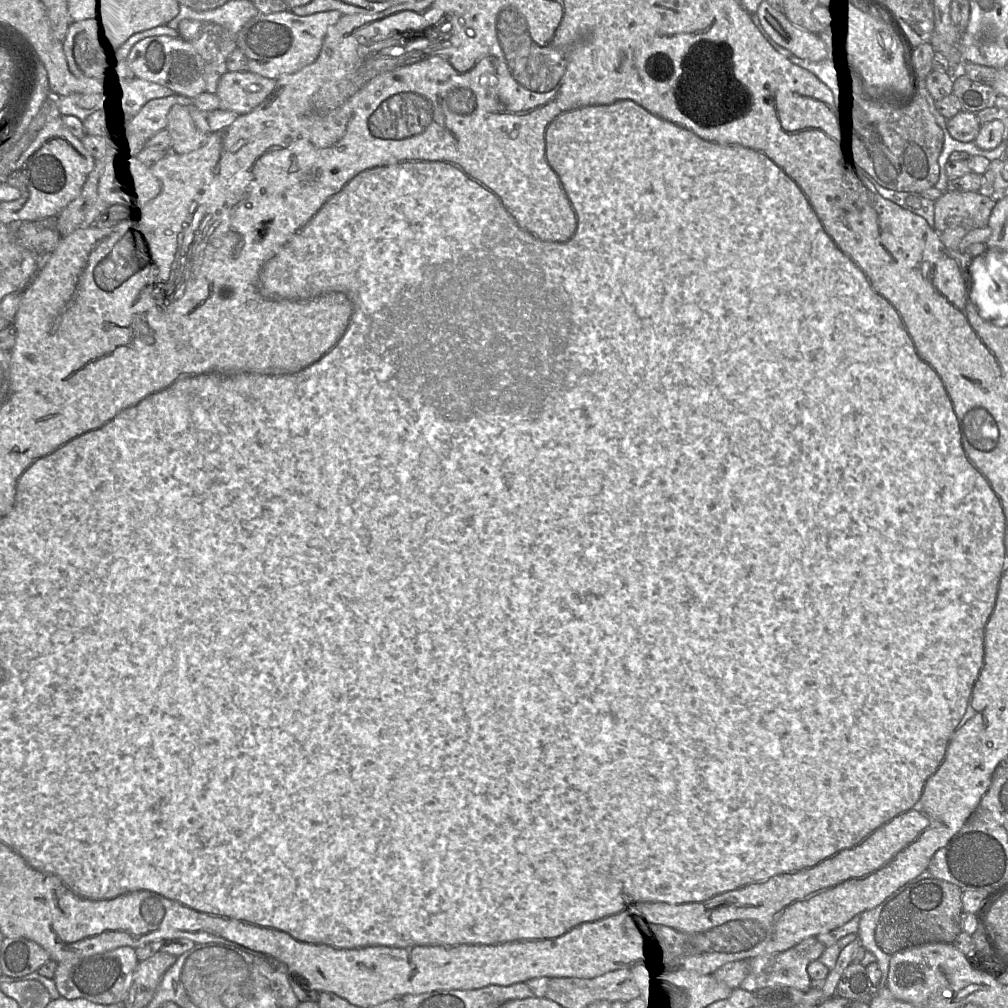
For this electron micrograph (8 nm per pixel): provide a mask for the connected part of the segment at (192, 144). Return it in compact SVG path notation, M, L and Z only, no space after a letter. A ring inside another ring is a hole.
M174 105L168 113L166 129L172 138L171 151L187 153L202 147L209 133L200 130L190 114L190 105Z

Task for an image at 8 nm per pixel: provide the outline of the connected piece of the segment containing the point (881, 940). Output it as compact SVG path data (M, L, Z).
M929 877L903 890L882 911L875 930L877 945L887 954L927 943L952 943L962 931L962 889Z

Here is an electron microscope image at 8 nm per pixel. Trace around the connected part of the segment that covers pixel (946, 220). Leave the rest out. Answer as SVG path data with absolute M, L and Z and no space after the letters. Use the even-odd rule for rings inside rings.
M944 192L934 202L934 231L947 249L956 251L969 231L987 227L995 204L995 201L978 192Z

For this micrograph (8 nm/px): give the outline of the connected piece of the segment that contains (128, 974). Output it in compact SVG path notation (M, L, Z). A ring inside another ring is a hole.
M122 946L91 957L59 962L53 980L61 996L66 999L85 998L98 1004L122 1005L132 985L138 963L135 949Z

